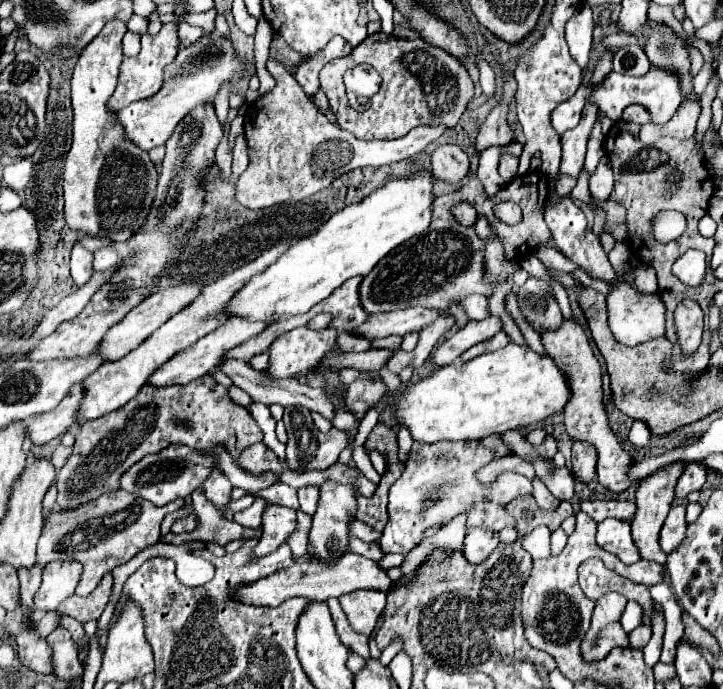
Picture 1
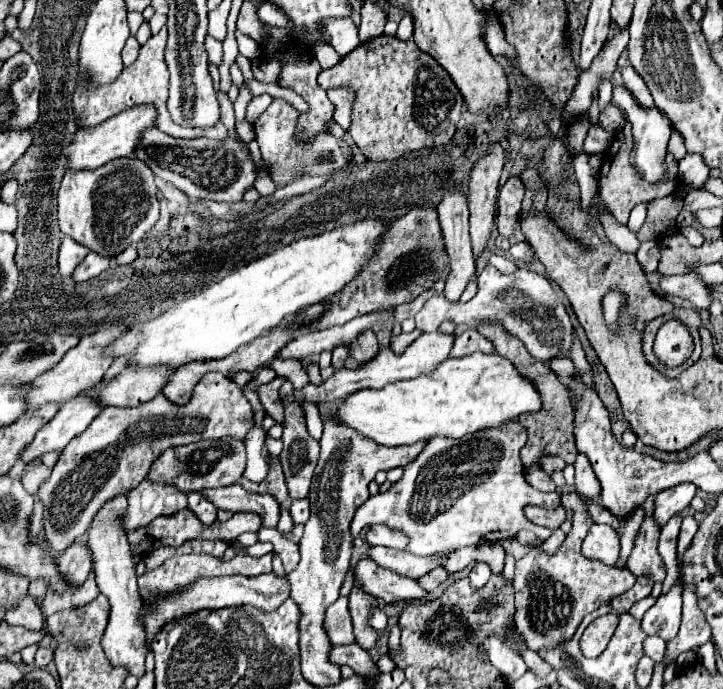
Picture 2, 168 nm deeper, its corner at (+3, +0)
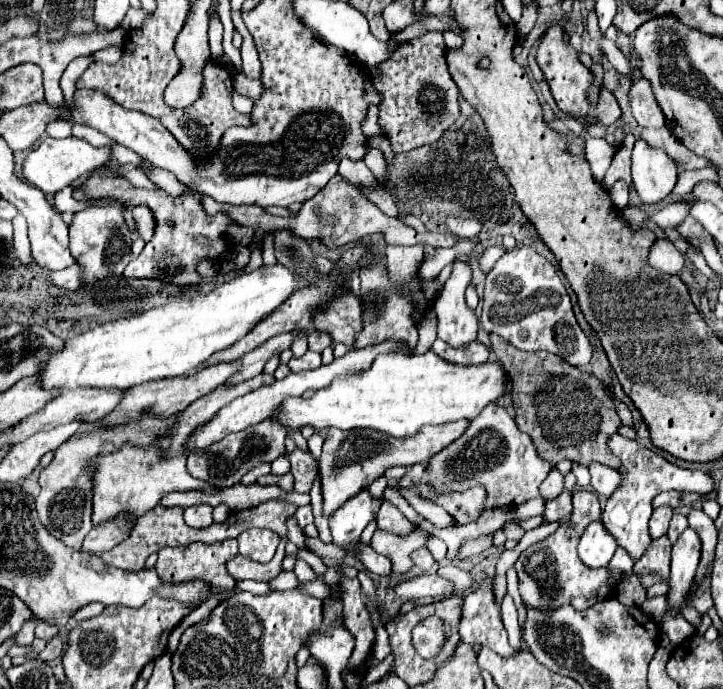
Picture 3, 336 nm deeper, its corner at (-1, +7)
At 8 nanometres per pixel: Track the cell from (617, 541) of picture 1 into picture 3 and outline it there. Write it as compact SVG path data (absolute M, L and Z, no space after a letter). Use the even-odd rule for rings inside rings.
M593 521L581 535L579 557L587 567L603 567L611 561L617 547L617 541L613 541L613 535L601 525L601 521Z

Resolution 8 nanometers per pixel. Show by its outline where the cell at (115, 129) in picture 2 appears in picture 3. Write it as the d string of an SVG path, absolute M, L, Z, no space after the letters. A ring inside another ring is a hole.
M47 137L37 149L33 149L27 155L27 159L23 163L23 175L25 175L27 183L35 185L43 193L57 193L63 187L71 185L81 175L93 171L99 165L105 165L107 161L111 161L111 145L93 147L85 139L77 139L77 137L65 137L65 139Z

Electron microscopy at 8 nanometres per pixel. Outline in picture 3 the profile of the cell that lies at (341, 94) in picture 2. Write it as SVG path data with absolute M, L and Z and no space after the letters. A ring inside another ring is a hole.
M369 105L367 107L367 115L361 121L361 129L367 136L383 136L383 131L378 125L378 107L377 105Z

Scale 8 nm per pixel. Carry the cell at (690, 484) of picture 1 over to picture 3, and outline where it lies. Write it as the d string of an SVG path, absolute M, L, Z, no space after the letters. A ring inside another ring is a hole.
M663 505L663 507L657 507L651 515L651 521L649 521L649 533L651 537L661 537L667 533L667 527L669 527L669 521L673 517L673 509L669 505Z

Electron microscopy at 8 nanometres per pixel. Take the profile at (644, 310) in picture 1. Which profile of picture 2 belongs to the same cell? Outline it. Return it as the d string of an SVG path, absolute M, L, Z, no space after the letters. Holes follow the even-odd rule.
M609 292L609 296L605 296L605 300L603 300L605 320L611 328L617 328L617 318L621 314L621 306L625 306L625 298L619 292Z

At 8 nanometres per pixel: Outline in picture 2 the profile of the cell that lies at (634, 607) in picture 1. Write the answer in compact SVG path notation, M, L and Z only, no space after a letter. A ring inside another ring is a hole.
M647 596L647 598L639 600L639 602L635 602L635 604L633 604L633 608L629 610L629 614L631 614L633 618L641 620L641 618L645 616L645 612L647 612L647 610L649 610L653 604L655 604L655 598L653 598L653 596Z

